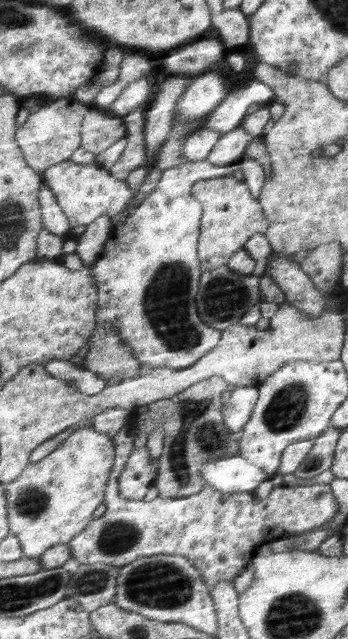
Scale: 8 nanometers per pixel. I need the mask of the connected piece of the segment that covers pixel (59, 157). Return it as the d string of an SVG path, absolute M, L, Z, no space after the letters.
M73 97L57 99L54 104L45 103L41 111L31 114L25 125L18 128L18 145L22 147L29 165L37 173L43 174L55 165L71 160L82 146L85 118L91 110L91 105Z

